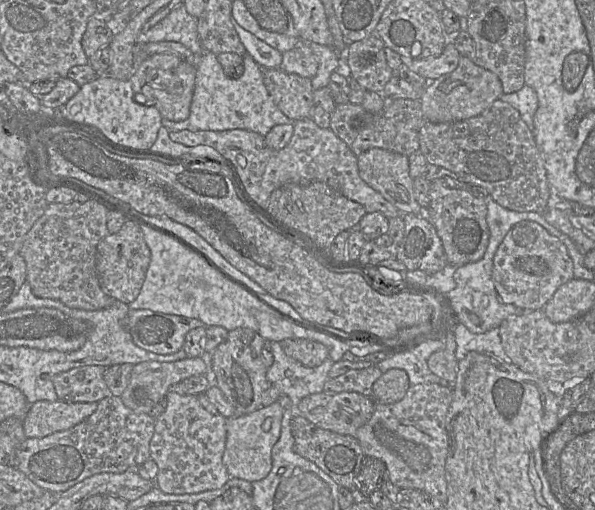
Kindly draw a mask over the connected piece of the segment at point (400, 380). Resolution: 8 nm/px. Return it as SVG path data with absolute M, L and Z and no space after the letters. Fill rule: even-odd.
M399 368L382 373L372 387L372 399L375 403L393 404L404 398L410 387L408 374Z

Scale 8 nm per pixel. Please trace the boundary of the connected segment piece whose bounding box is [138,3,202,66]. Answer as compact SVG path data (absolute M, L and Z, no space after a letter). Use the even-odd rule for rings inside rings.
M183 3L178 4L174 7L171 12L163 18L160 22L156 23L151 27L146 33L142 34L138 38L138 43L144 46L150 42L163 42L163 41L173 41L179 42L185 47L187 47L196 56L196 66L197 60L202 52L202 45L198 37L197 30L198 18L191 16Z

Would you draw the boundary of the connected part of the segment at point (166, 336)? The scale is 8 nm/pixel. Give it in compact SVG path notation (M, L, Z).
M129 309L123 327L133 342L147 351L166 355L184 347L186 334L205 324L195 318L162 314L148 309Z

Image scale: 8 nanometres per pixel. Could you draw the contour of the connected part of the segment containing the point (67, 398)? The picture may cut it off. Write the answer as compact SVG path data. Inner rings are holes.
M101 365L72 368L53 376L58 400L70 403L99 402L112 396L105 382L107 367Z

